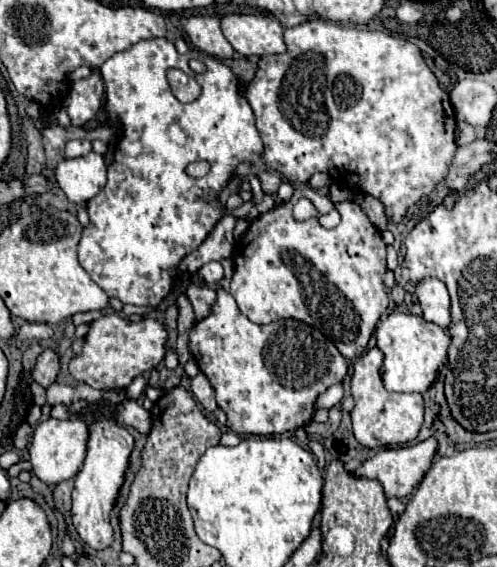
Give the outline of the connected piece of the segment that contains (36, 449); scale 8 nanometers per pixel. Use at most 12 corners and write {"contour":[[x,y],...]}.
{"contour":[[85,419],[41,421],[29,461],[57,485],[79,473],[87,453]]}

